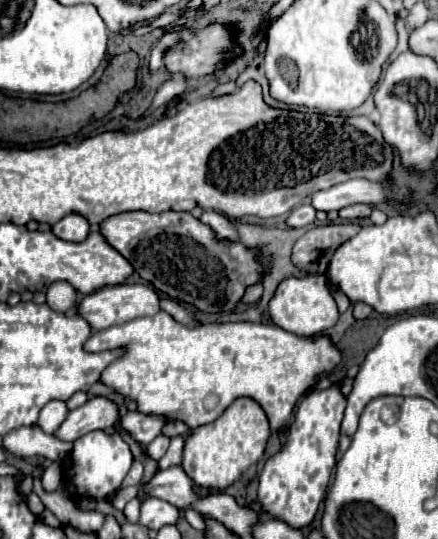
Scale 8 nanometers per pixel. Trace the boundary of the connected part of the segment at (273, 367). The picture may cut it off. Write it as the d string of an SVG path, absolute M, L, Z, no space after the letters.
M158 312L154 316L142 316L120 326L92 332L92 336L84 344L86 352L102 352L116 348L122 348L124 354L118 356L100 374L100 382L112 388L114 392L132 398L138 406L136 408L138 412L164 416L168 420L174 418L184 422L188 428L198 428L214 422L236 398L248 396L262 406L262 410L270 420L270 428L282 430L290 424L292 406L296 404L300 394L306 392L306 388L310 388L322 372L334 368L340 362L340 352L324 336L300 338L278 326L252 324L252 322L184 326L166 312Z

